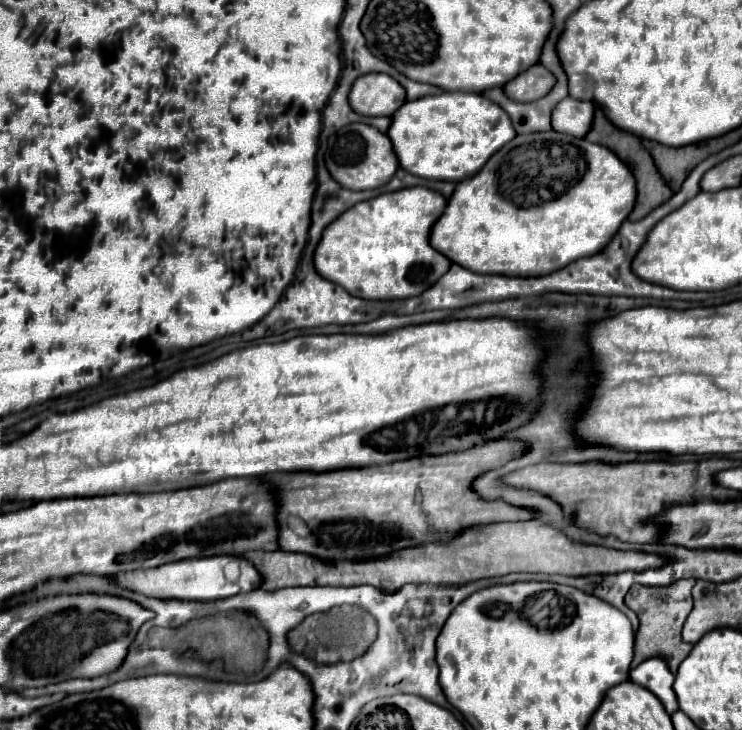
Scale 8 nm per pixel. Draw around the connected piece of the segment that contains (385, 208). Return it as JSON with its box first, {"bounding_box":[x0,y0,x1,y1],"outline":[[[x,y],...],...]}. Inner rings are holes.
{"bounding_box":[314,186,450,300],"outline":[[[424,186],[402,188],[360,202],[326,226],[314,252],[314,268],[322,278],[338,282],[358,298],[392,300],[418,296],[450,268],[450,260],[428,244],[430,228],[444,208],[446,198]]]}

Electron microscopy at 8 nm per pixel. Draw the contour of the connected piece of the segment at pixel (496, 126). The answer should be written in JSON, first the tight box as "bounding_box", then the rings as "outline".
{"bounding_box":[386,92,516,182],"outline":[[[442,92],[436,96],[408,100],[398,108],[398,112],[392,114],[392,124],[386,134],[390,136],[402,170],[420,178],[448,182],[460,182],[462,178],[478,174],[478,170],[488,162],[488,158],[516,136],[508,114],[498,104],[476,92]]]}

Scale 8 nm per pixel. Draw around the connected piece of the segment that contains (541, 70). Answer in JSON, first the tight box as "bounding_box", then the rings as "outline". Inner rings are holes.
{"bounding_box":[502,64,554,102],"outline":[[[534,64],[530,70],[518,74],[518,78],[506,82],[506,88],[502,90],[514,102],[534,102],[536,98],[546,96],[552,86],[554,76],[542,64]]]}

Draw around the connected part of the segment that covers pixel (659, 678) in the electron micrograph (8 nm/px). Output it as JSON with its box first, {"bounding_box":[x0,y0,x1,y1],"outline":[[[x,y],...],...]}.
{"bounding_box":[630,658,678,714],"outline":[[[660,658],[644,660],[640,666],[636,666],[630,672],[630,680],[648,688],[652,694],[656,694],[660,698],[660,702],[664,704],[668,714],[674,714],[678,710],[678,700],[676,700],[676,694],[672,690],[674,676],[668,670],[664,660],[660,660]]]}

